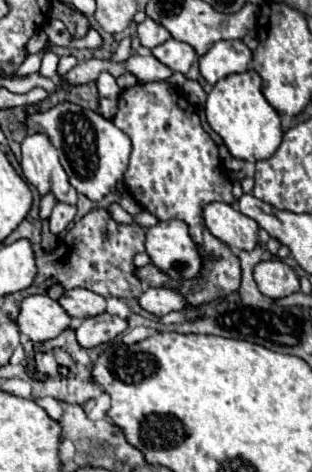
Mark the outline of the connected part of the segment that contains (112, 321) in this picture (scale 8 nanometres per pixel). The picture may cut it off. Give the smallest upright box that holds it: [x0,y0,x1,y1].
[76,312,128,348]

